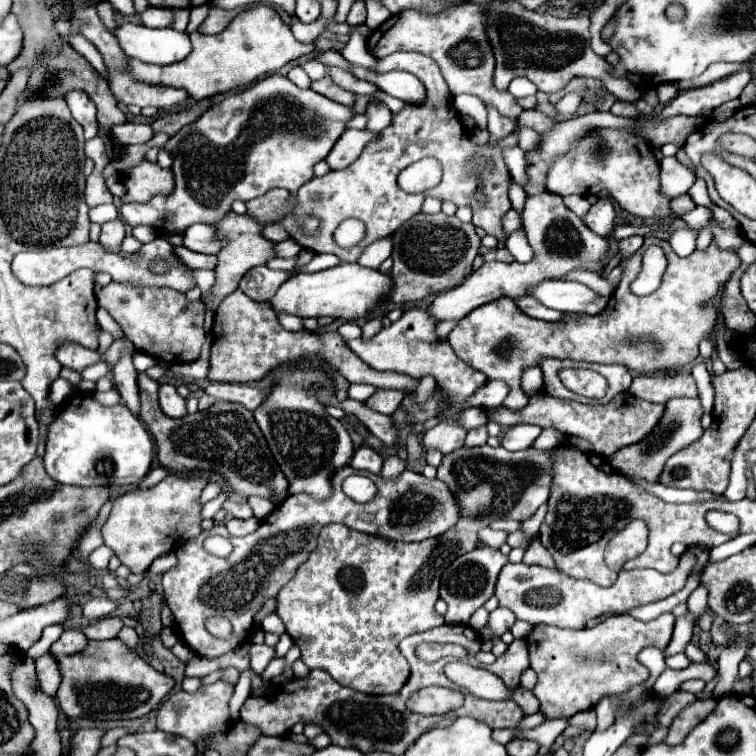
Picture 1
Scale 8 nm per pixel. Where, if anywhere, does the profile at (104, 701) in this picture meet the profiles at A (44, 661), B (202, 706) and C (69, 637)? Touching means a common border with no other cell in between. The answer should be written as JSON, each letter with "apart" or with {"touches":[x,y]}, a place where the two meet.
{"A":{"touches":[60,674]},"B":{"touches":[164,700]},"C":{"touches":[73,653]}}

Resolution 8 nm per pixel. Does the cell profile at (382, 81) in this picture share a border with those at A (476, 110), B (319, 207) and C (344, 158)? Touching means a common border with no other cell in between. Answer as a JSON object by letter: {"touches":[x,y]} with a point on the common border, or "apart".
{"A":"apart","B":{"touches":[409,73]},"C":"apart"}

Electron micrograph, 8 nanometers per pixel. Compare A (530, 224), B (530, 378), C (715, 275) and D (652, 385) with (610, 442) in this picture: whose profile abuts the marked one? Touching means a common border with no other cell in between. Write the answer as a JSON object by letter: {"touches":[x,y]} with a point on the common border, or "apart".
{"A":"apart","B":{"touches":[536,393]},"C":{"touches":[514,409]},"D":{"touches":[645,399]}}

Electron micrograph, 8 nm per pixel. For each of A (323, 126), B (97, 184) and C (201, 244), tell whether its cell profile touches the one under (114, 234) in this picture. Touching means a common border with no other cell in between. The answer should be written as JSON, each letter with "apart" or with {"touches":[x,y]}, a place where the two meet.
{"A":{"touches":[124,221]},"B":"apart","C":"apart"}

